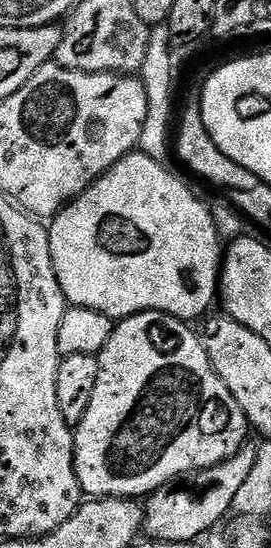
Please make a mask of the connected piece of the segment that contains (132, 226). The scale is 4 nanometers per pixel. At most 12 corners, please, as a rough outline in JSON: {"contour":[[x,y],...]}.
{"contour":[[134,150],[48,230],[72,307],[200,321],[223,240]]}

